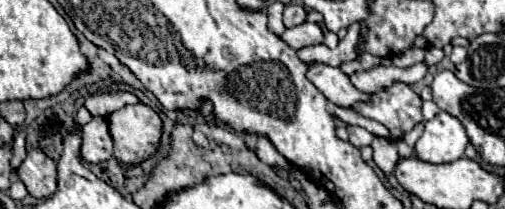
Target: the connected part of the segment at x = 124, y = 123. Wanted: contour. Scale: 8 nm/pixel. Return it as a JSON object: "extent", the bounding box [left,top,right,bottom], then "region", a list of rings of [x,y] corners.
{"extent":[107,105,163,165],"region":[[[125,105],[123,109],[111,113],[107,117],[109,135],[113,139],[113,157],[123,165],[137,165],[145,159],[151,159],[161,143],[163,133],[163,121],[161,117],[149,107],[149,105]]]}

